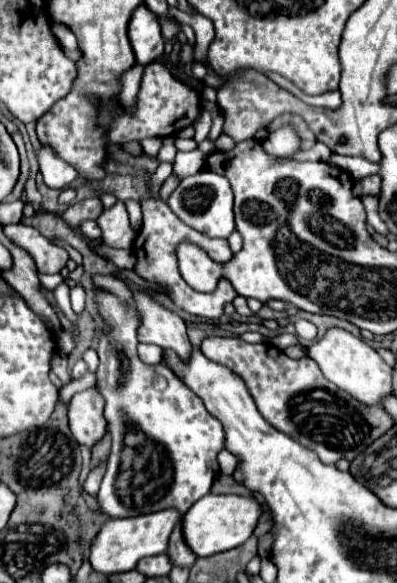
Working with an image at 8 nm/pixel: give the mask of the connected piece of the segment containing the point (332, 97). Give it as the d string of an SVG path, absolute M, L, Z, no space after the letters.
M300 92L298 98L302 98L310 106L324 106L324 108L340 108L342 106L340 92L328 92L328 94L322 94L322 96L308 96L308 94Z

